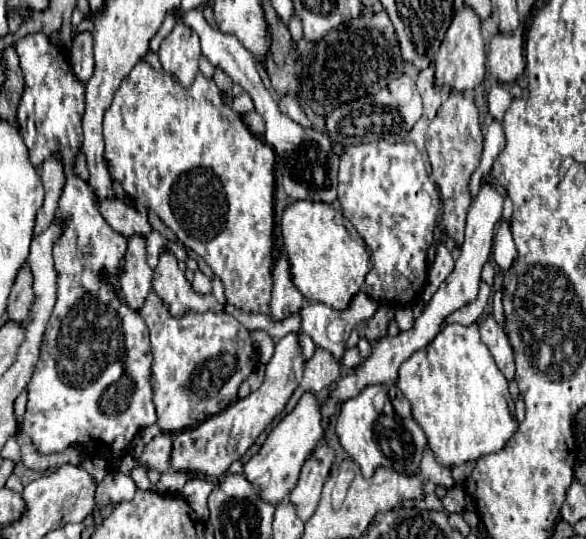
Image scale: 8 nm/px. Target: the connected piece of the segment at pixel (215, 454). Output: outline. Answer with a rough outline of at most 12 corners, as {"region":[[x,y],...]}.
{"region":[[297,332],[257,392],[173,440],[171,468],[225,476],[303,378]]}

